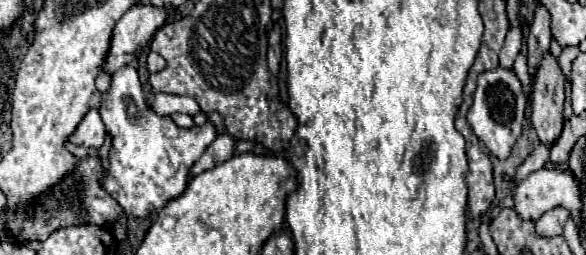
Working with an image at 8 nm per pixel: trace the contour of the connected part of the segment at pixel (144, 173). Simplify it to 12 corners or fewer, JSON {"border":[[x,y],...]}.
{"border":[[134,67],[112,75],[102,187],[144,219],[180,197],[218,137],[146,103]]}

